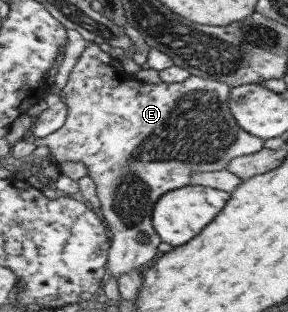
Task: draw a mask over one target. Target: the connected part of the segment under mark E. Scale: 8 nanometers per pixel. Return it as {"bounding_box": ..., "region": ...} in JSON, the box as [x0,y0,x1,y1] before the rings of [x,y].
{"bounding_box":[33,44,264,280],"region":[[[88,44],[60,90],[60,101],[68,109],[64,124],[49,136],[33,142],[36,148],[46,146],[50,151],[49,157],[58,164],[74,161],[86,167],[87,176],[95,184],[102,218],[112,234],[106,266],[116,280],[121,274],[150,262],[156,254],[156,246],[161,240],[152,229],[151,214],[162,194],[190,185],[192,173],[226,170],[228,162],[234,158],[254,154],[264,148],[264,140],[244,133],[236,125],[228,109],[230,87],[226,83],[190,75],[182,82],[142,84],[121,72],[120,68],[118,60],[103,52],[98,45]]]}

